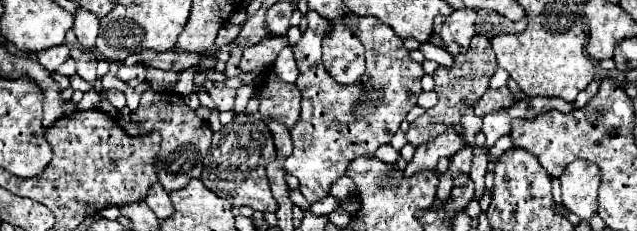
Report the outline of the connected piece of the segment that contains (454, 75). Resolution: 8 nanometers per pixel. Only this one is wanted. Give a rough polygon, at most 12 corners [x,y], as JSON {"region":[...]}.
{"region":[[485,36],[433,74],[439,102],[407,130],[415,148],[461,118],[497,70]]}

